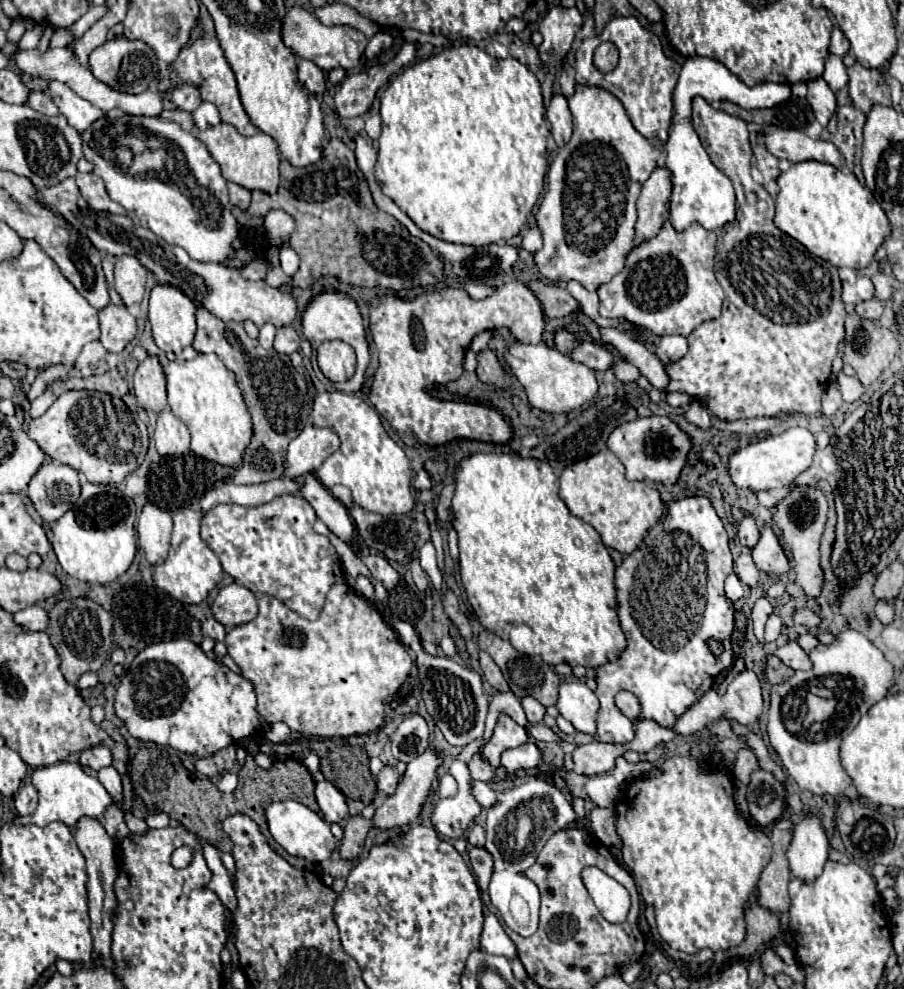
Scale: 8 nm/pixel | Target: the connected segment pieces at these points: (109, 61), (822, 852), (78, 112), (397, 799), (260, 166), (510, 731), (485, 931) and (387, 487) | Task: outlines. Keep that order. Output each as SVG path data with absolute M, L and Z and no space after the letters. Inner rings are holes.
M106 40L90 54L90 72L96 76L96 80L108 84L110 88L116 88L116 92L140 94L158 80L158 60L152 48L148 48L148 44L142 40Z
M804 814L794 826L794 838L788 848L792 876L798 880L816 880L828 860L828 848L830 844L818 818Z
M50 82L50 96L52 96L54 104L58 106L60 114L66 116L68 124L72 128L76 128L78 132L88 130L88 126L92 126L94 120L104 116L104 112L100 108L92 106L88 100L80 98L78 94L74 94L62 82Z
M426 750L420 758L414 758L408 764L404 776L400 778L396 792L392 796L386 796L384 802L376 808L372 824L376 828L380 828L380 830L390 830L390 828L398 828L398 826L406 826L406 824L416 822L418 814L422 810L422 804L424 804L424 800L426 800L426 796L430 792L430 784L436 778L436 768L440 766L440 762L442 762L442 758L438 754L434 754L434 752L430 752L430 750Z
M218 124L214 128L208 128L204 132L198 132L198 138L206 144L208 152L212 154L212 158L220 164L222 176L228 182L240 184L248 190L260 190L266 194L276 194L278 190L279 165L281 162L280 152L278 152L278 144L272 136L258 132L256 136L242 136L238 134L238 130L230 124Z
M500 716L490 742L480 750L480 754L494 766L500 766L500 754L508 748L516 748L528 742L528 730L518 726L510 716Z
M492 912L486 914L486 918L484 918L484 928L482 928L482 936L480 936L480 948L486 950L488 954L506 956L508 960L512 960L516 956L514 942L508 938L508 934L504 932L500 920Z
M322 392L316 396L314 406L312 406L312 420L318 426L332 426L338 436L340 436L340 448L332 456L324 460L324 464L338 464L338 482L354 490L354 502L360 508L374 512L374 514L406 514L414 508L414 498L410 492L410 480L412 480L412 470L410 470L410 460L406 458L404 450L386 434L382 428L378 412L368 406L362 398L358 396L348 396L346 392Z

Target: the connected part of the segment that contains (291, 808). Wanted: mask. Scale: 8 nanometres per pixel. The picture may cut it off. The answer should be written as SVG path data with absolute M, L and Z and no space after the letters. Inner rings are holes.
M284 800L284 802L276 802L270 804L264 812L266 822L268 822L268 830L272 834L272 838L292 856L300 856L306 858L310 862L322 862L326 858L330 858L332 850L336 848L336 838L330 832L330 826L310 808L306 808L300 802L294 800Z

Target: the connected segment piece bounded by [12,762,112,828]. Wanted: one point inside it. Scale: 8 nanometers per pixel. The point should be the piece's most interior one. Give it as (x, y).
(66, 794)

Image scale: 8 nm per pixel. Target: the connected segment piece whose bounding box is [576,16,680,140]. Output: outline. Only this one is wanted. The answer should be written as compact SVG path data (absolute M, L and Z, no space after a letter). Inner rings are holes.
M612 18L600 36L588 38L576 50L576 82L582 86L596 86L612 92L624 106L634 128L648 140L666 140L668 126L672 118L672 90L676 86L680 66L666 58L660 40L642 28L636 18ZM600 42L614 42L620 52L620 62L616 70L602 74L592 64L592 54Z

